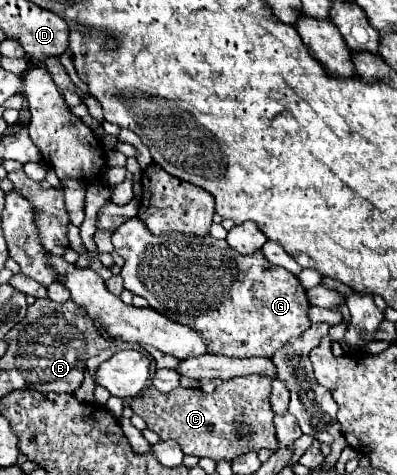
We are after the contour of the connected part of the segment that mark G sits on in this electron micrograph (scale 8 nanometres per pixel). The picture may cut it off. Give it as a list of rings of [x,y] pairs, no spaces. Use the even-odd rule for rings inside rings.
[[[137,217],[129,219],[117,233],[113,233],[115,251],[123,259],[121,277],[123,287],[133,295],[139,295],[149,301],[151,309],[161,315],[197,329],[207,341],[213,355],[225,357],[271,357],[279,347],[283,347],[291,337],[301,335],[309,329],[309,301],[305,289],[293,273],[271,265],[261,251],[251,255],[241,255],[233,251],[227,241],[219,241],[211,235],[193,235],[193,233],[163,233],[153,235],[145,229],[145,223]]]

